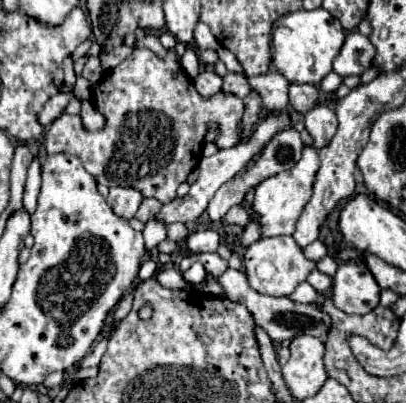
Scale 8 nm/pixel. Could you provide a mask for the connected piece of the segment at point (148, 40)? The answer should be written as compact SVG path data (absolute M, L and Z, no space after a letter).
M147 33L143 39L135 41L133 49L137 49L137 47L147 47L147 49L151 49L155 55L165 55L165 47L159 43L159 37L157 37L155 33Z

